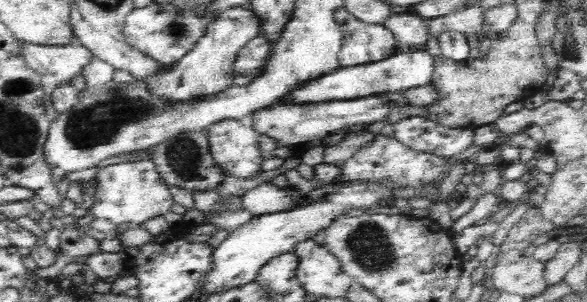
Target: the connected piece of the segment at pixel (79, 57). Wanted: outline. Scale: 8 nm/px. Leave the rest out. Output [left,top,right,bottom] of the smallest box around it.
[23,42,95,98]

